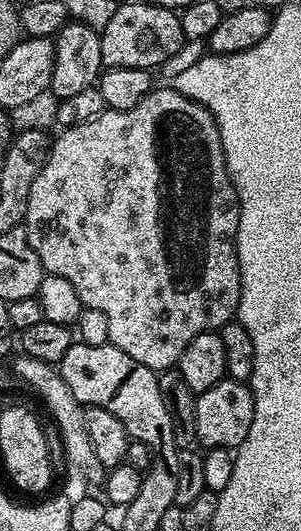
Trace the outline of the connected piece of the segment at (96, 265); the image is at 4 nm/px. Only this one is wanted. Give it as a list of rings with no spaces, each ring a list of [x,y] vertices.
[[[172,86],[155,87],[140,102],[136,102],[136,106],[132,106],[132,110],[116,110],[104,111],[92,122],[84,122],[80,126],[72,126],[71,128],[61,129],[53,137],[52,143],[46,154],[46,161],[40,170],[40,174],[36,174],[36,182],[32,182],[32,190],[34,196],[48,196],[52,198],[52,210],[54,212],[64,212],[64,224],[70,224],[70,232],[72,232],[72,287],[75,288],[76,294],[80,294],[83,305],[92,310],[100,310],[108,322],[108,340],[120,350],[124,350],[124,354],[128,354],[128,358],[132,358],[135,365],[143,368],[151,368],[153,372],[165,372],[167,368],[173,368],[177,365],[180,354],[184,354],[184,350],[188,346],[188,342],[192,342],[192,338],[196,338],[196,334],[204,334],[205,332],[218,332],[235,319],[238,310],[238,299],[240,298],[240,270],[238,269],[238,192],[234,188],[233,182],[230,181],[230,175],[226,169],[226,159],[224,158],[224,150],[220,142],[220,134],[218,127],[214,121],[214,116],[207,108],[201,108],[197,102],[190,100],[184,94],[180,94]]]

